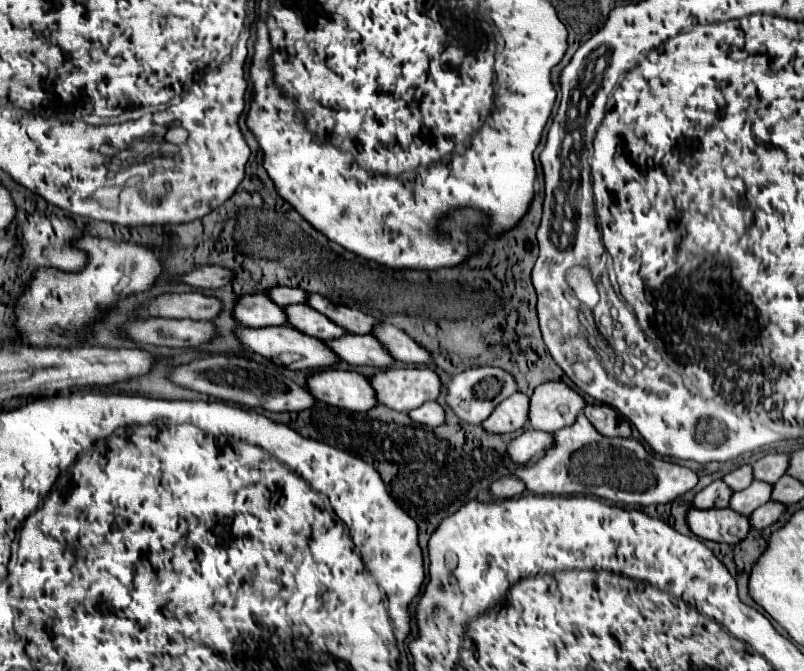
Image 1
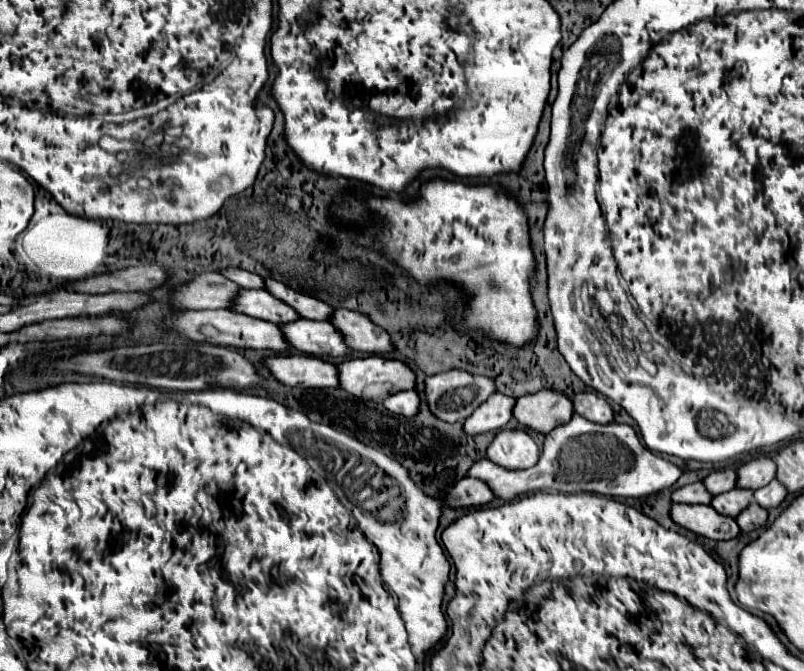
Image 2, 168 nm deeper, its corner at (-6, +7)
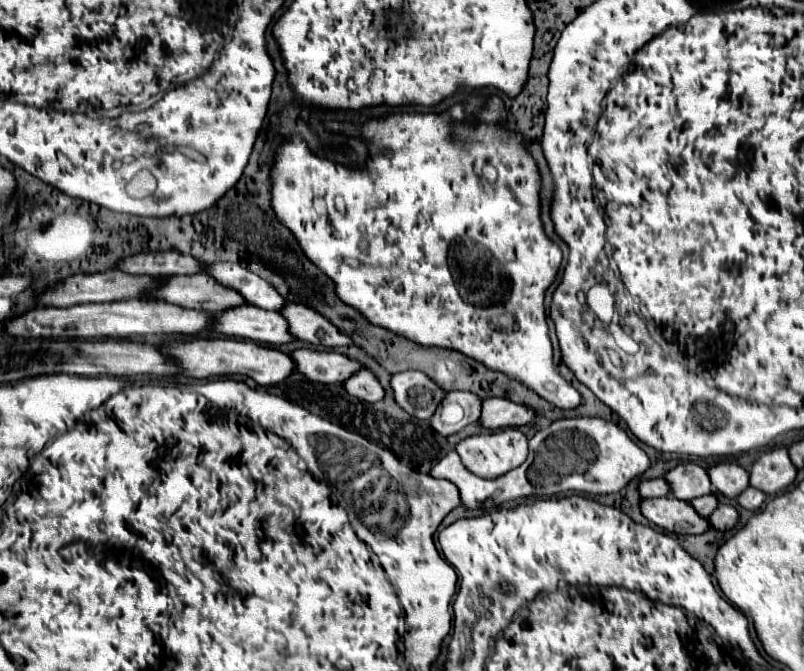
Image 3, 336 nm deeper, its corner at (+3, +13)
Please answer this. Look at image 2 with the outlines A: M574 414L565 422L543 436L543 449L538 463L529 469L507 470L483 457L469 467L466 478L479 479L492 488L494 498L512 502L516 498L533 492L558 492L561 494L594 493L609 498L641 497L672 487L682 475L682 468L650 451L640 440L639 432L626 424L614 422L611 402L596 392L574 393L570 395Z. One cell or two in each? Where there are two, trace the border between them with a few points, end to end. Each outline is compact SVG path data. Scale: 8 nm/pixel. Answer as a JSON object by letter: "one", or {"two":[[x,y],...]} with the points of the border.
{"A":{"two":[[574,414],[578,414],[593,422],[613,422]]}}

